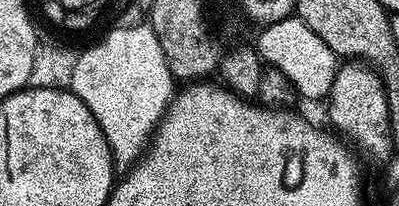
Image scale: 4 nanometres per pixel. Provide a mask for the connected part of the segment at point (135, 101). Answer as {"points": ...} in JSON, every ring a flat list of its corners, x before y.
{"points":[[151,24,117,25,104,39,88,48,86,67,72,67,69,88,78,95,107,139,113,166,132,167,145,156,174,96,174,78]]}

